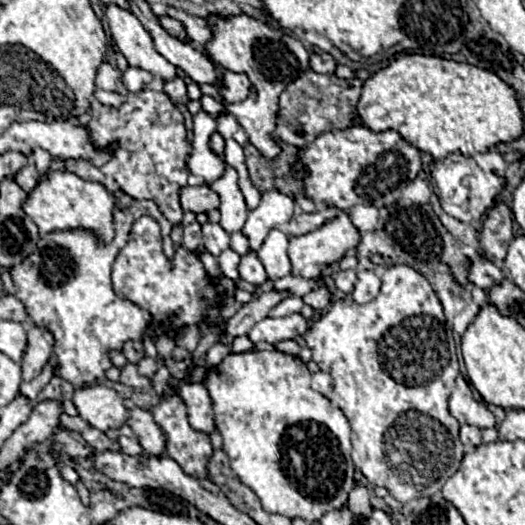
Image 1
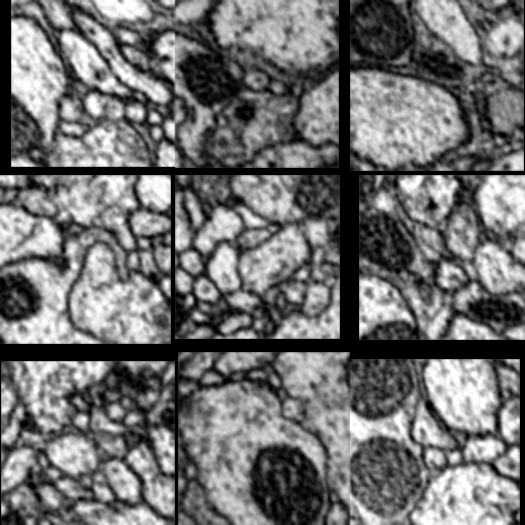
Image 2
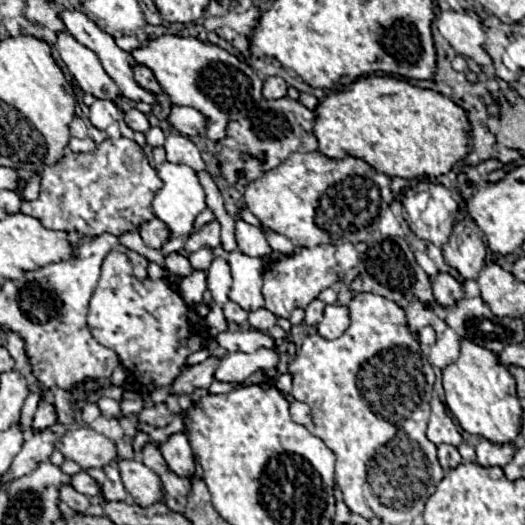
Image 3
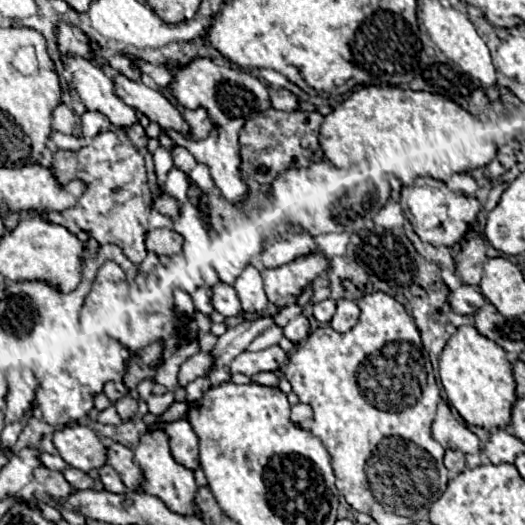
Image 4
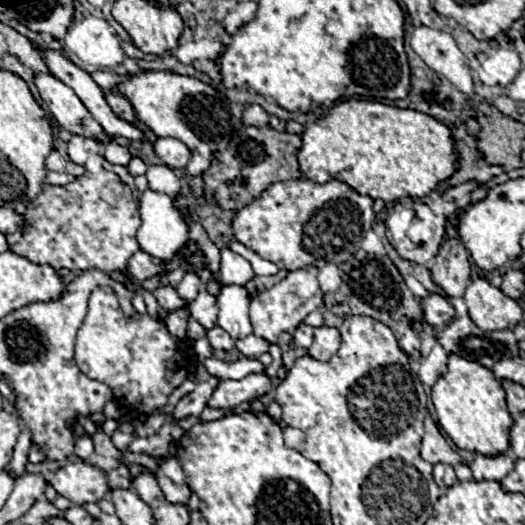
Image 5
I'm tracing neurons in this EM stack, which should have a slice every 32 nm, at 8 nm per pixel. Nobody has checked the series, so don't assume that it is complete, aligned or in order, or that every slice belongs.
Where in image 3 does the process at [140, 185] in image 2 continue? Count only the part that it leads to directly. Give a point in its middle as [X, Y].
[180, 201]

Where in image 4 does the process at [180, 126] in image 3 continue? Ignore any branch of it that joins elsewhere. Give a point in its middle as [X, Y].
[199, 126]

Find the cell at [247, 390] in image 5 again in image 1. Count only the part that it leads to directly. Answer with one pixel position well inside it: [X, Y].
[270, 330]

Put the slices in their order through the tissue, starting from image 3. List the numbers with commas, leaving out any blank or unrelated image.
3, 5, 2, 1, 4

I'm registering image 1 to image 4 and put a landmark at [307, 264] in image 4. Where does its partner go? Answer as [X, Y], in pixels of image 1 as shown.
[332, 234]

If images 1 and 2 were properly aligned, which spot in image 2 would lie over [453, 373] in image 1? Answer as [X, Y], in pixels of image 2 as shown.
[414, 399]

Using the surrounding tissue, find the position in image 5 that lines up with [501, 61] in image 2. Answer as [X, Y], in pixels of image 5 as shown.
[495, 91]

